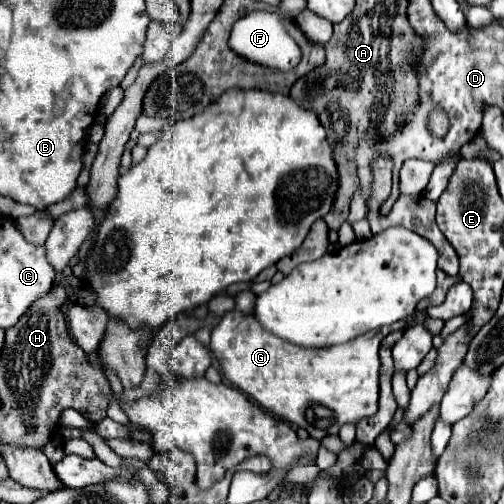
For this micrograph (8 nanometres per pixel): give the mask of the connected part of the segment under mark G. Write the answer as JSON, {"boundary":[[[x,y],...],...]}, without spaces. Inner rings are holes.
{"boundary":[[[239,310],[227,312],[211,332],[211,352],[233,386],[249,394],[265,410],[305,428],[311,438],[321,440],[337,434],[347,422],[357,424],[361,418],[377,412],[377,374],[379,344],[393,330],[405,330],[407,322],[361,334],[351,342],[327,348],[301,348],[289,344],[259,326],[257,318]],[[323,406],[331,412],[323,412]]]}

